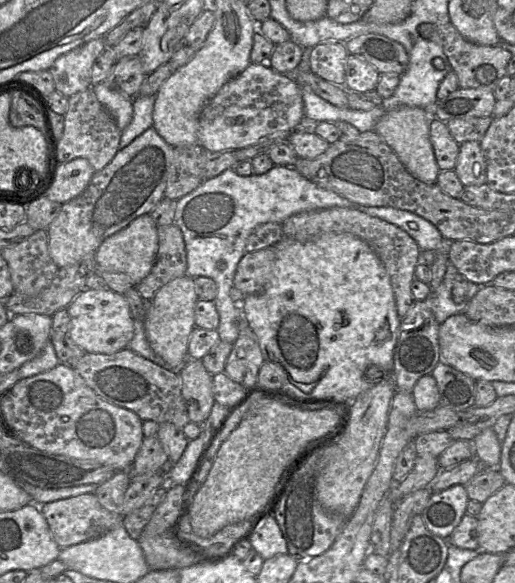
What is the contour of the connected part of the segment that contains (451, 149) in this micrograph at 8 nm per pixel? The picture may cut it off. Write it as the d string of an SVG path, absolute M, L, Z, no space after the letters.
M432 117L429 121L429 136L439 170L453 170L460 145L450 134L447 124Z

